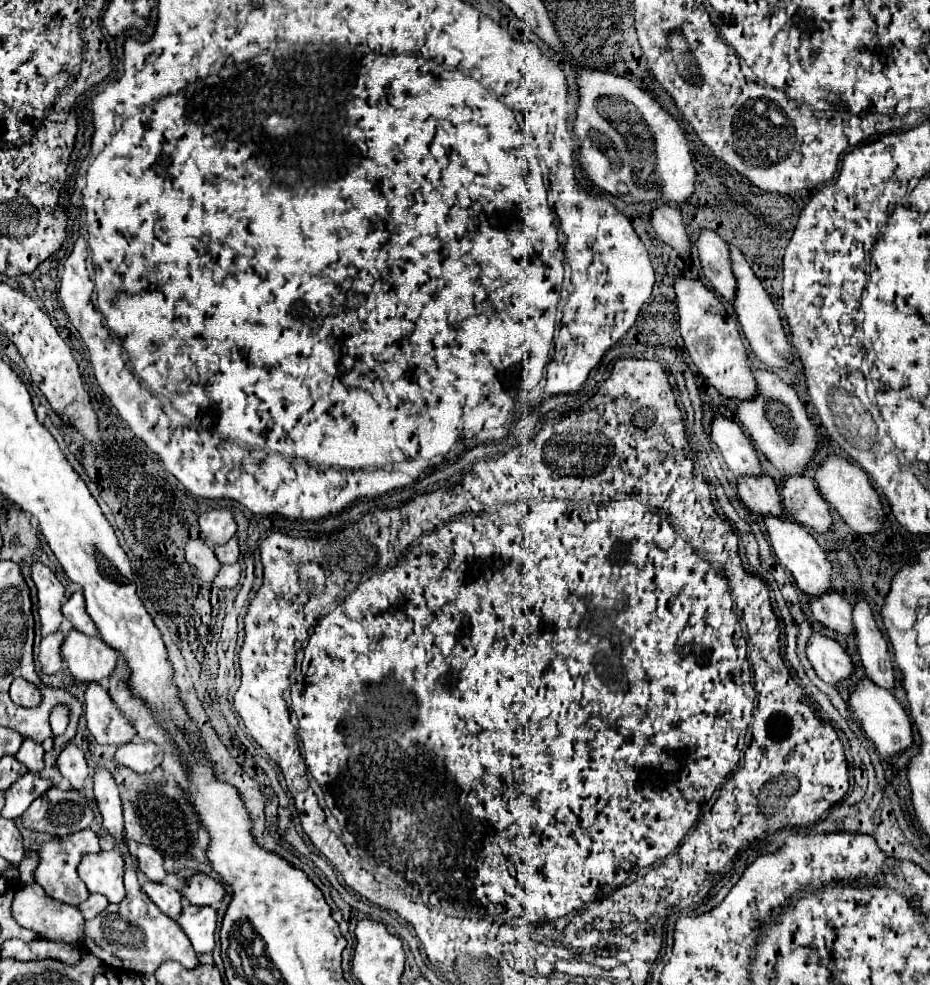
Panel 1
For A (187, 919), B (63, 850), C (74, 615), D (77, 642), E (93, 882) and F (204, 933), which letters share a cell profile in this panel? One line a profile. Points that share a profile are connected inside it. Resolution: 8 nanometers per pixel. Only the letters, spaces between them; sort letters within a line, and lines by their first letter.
A F
B
C
D
E

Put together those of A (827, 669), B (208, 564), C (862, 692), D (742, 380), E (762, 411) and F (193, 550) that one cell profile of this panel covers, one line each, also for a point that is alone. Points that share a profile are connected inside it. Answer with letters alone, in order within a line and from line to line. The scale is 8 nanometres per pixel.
A
B F
C
D
E

